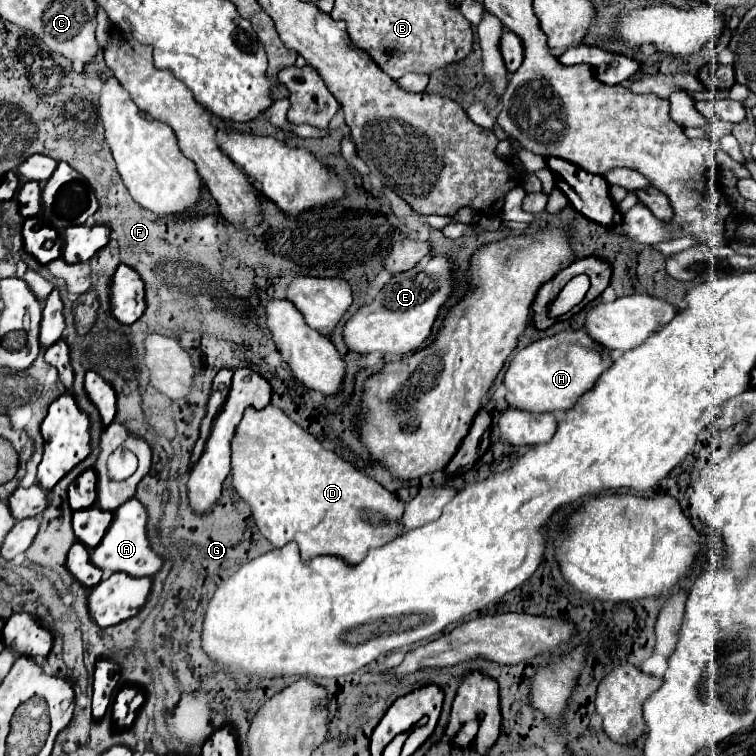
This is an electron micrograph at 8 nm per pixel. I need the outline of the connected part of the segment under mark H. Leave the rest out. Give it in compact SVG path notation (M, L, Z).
M580 330L580 334L560 332L550 338L536 340L514 354L504 374L506 402L526 412L570 410L610 364L610 354L606 354L600 344L592 342L584 330Z

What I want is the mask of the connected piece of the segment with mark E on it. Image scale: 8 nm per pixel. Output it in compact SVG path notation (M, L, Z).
M436 256L436 258L428 258L422 262L422 266L414 266L412 270L408 272L402 272L402 274L396 274L374 298L372 304L366 304L362 308L358 308L352 318L344 324L344 330L342 330L342 338L344 338L344 344L348 346L350 352L358 352L358 354L372 354L372 352L380 352L382 356L388 356L388 358L394 358L394 356L402 356L402 354L408 354L412 350L418 350L426 338L430 336L430 330L432 330L432 324L436 320L436 314L440 310L440 306L448 300L450 292L452 292L454 284L452 284L452 278L450 278L450 260L446 256Z

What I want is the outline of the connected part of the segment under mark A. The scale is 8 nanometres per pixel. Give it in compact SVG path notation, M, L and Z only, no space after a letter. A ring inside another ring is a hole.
M136 498L128 500L124 506L120 506L114 512L108 532L104 534L100 544L90 550L90 562L96 568L100 568L104 576L110 576L114 572L126 572L134 578L142 578L142 576L154 576L160 570L162 558L150 550L146 538L146 510Z

